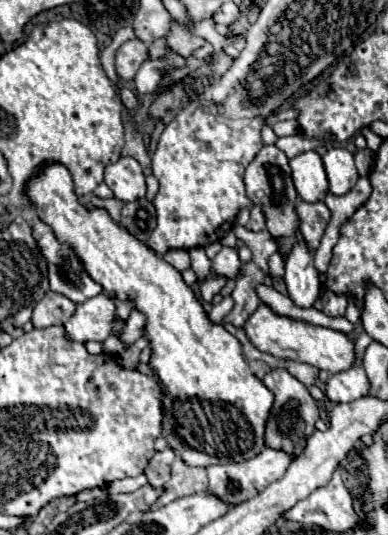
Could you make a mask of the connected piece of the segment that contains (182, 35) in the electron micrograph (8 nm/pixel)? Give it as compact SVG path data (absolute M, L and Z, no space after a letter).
M172 22L172 28L170 28L170 32L168 32L168 46L170 46L170 50L176 50L176 52L182 54L184 58L188 58L188 56L192 56L192 52L194 52L196 48L200 48L202 44L204 44L202 38L194 36L188 28Z

